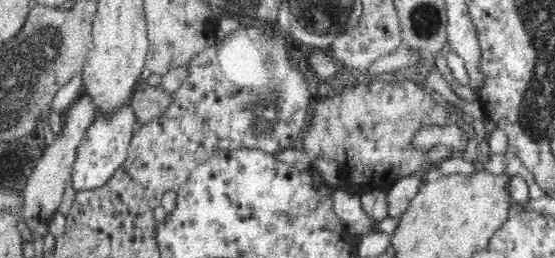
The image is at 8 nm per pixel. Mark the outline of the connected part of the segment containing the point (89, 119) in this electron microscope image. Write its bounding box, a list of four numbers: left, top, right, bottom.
[23,93,97,238]

